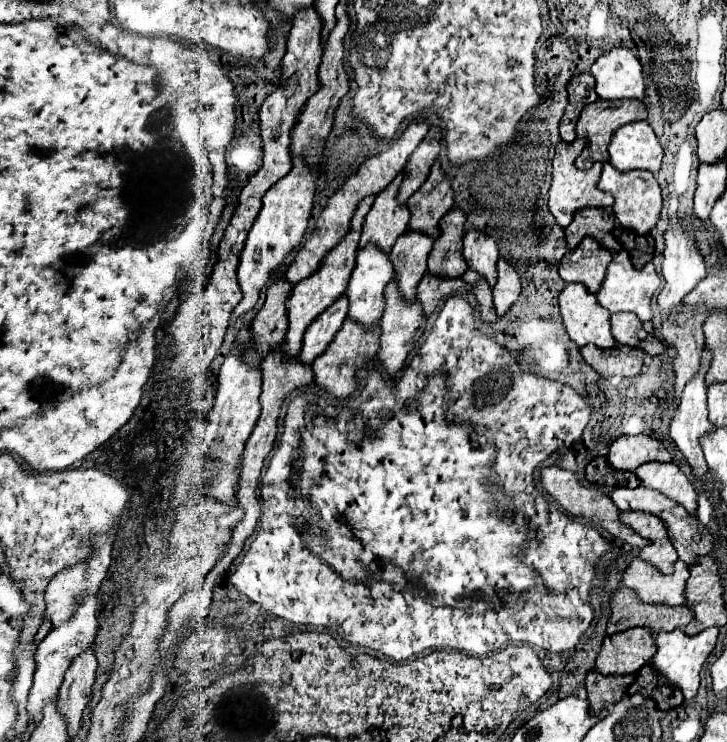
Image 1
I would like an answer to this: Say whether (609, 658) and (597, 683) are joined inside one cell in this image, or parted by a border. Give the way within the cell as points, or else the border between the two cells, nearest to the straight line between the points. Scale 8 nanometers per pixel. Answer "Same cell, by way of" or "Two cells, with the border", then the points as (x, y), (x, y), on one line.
Two cells, with the border (594, 669), (597, 672), (604, 674), (605, 676), (636, 675)

